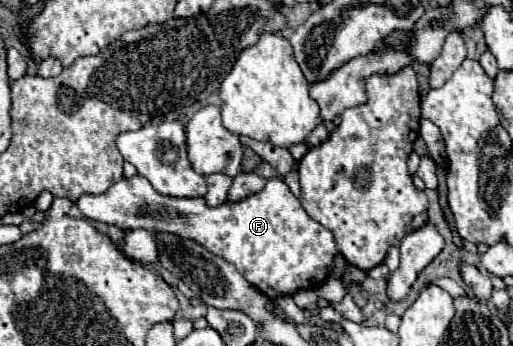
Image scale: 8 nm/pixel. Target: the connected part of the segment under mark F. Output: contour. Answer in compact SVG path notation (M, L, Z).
M134 175L132 179L124 177L106 193L80 197L76 207L86 219L116 225L120 229L142 227L146 231L168 231L184 239L194 239L210 253L232 263L240 275L270 299L322 283L338 255L332 231L308 217L284 179L268 179L262 191L238 203L224 203L212 209L204 205L204 199L160 195L144 177Z

